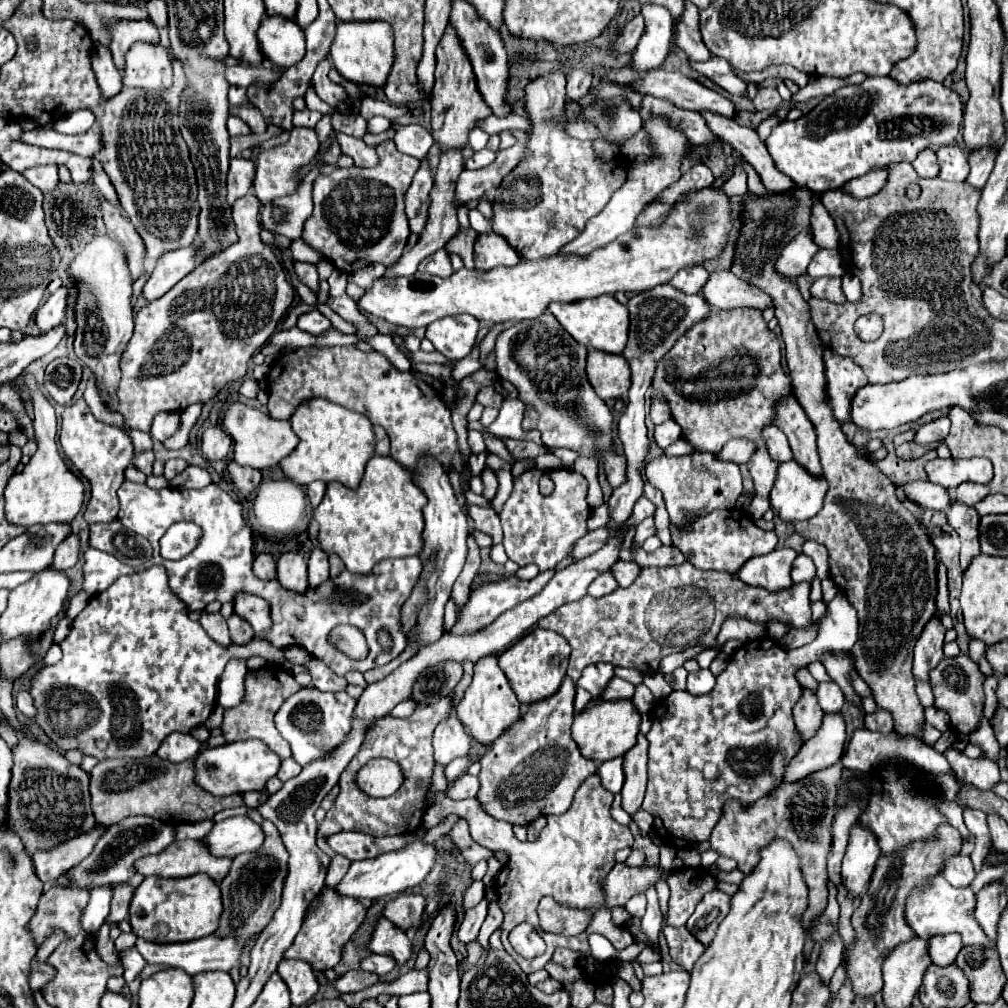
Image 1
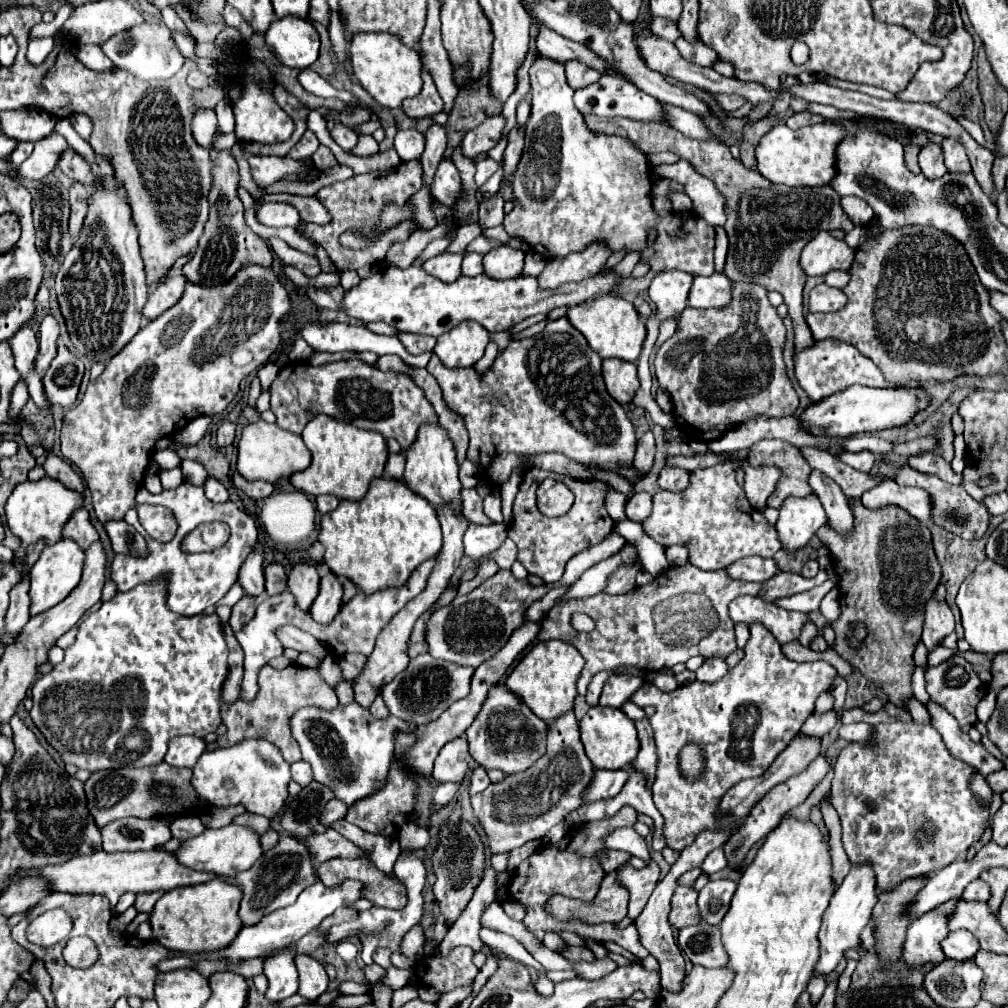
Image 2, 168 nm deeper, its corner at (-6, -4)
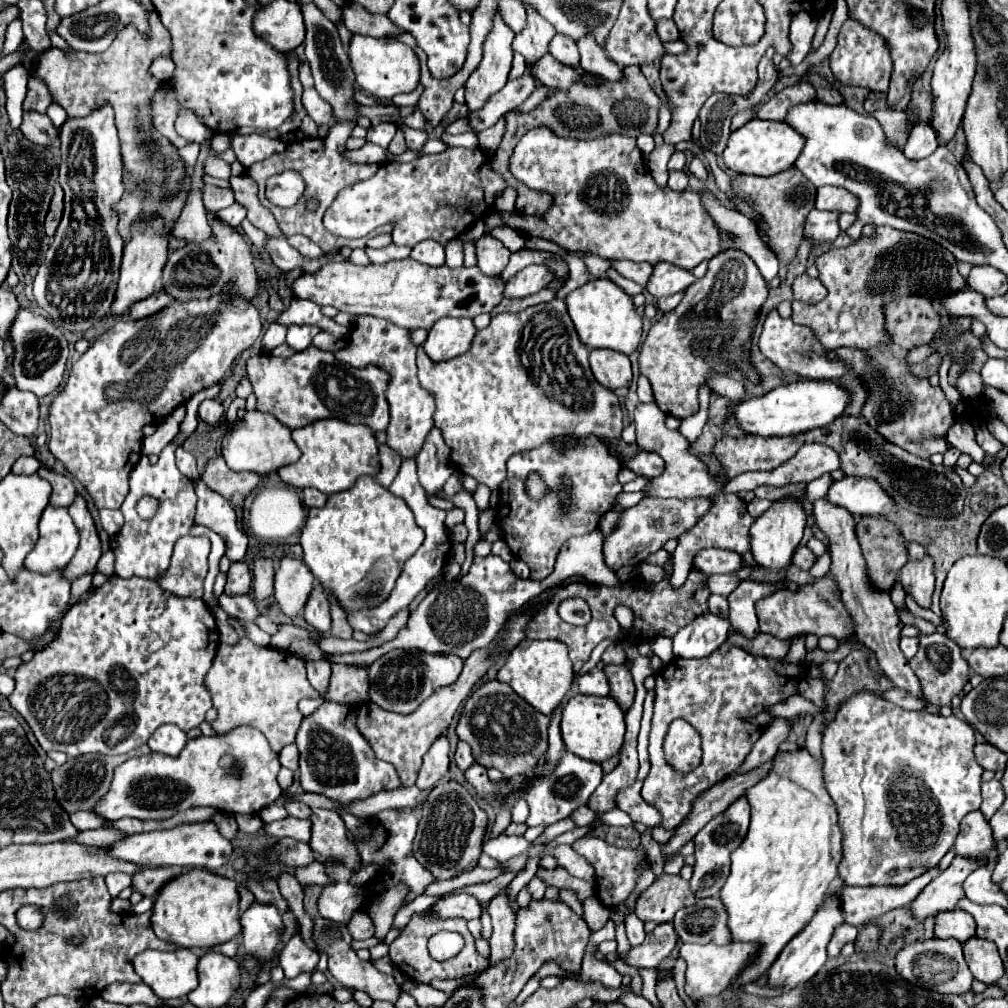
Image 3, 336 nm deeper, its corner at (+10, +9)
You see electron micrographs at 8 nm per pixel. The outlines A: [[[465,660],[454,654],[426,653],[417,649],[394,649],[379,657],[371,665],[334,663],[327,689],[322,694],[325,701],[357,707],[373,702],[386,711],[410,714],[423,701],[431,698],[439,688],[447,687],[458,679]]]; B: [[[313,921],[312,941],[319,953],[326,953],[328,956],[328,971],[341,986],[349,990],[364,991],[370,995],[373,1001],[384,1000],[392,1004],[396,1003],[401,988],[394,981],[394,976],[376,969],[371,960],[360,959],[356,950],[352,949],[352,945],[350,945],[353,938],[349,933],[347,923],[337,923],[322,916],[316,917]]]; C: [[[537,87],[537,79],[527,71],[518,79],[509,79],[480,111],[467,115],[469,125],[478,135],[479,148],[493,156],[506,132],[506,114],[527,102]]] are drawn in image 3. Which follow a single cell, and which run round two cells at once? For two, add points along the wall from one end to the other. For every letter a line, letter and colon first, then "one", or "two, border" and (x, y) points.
A: two, border (366, 666), (368, 673), (368, 698), (370, 700)
B: one
C: two, border (504, 116), (501, 116), (493, 124), (477, 133)

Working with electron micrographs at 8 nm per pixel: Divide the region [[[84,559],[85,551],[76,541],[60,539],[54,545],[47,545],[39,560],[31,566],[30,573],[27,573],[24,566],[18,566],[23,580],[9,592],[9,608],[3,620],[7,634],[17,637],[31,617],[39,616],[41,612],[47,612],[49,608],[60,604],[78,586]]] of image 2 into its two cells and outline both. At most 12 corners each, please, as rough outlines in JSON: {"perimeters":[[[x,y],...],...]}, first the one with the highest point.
{"perimeters":[[[47,545],[29,573],[31,617],[78,586],[85,551]],[[29,573],[9,592],[4,628],[17,637],[30,620]]]}

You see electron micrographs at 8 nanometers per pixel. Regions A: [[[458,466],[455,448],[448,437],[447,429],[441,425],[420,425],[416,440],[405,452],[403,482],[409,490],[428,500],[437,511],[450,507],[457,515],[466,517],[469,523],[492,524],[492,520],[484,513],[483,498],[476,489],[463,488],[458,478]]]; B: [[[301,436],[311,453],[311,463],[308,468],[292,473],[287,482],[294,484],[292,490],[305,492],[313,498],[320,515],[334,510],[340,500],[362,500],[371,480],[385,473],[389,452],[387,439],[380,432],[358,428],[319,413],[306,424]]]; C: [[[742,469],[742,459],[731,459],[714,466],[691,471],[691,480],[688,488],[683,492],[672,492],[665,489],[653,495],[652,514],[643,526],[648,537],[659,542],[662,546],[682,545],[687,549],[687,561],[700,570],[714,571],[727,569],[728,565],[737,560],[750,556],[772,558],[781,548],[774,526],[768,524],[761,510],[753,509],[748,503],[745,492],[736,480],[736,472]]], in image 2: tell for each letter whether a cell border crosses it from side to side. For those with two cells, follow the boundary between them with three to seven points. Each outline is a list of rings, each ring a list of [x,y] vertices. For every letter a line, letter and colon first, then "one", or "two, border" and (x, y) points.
A: two, border (463, 488), (460, 491), (462, 515)
B: two, border (313, 498), (321, 493), (331, 493), (340, 499)
C: one

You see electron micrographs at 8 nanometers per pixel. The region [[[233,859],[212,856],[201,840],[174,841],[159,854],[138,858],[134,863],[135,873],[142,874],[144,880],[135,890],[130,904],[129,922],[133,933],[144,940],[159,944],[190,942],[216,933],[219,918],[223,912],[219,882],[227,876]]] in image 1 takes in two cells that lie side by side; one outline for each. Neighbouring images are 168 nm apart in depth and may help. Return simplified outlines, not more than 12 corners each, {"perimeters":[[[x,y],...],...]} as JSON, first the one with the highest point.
{"perimeters":[[[201,840],[172,842],[138,858],[144,878],[204,873],[219,883],[233,859],[212,856]],[[207,874],[149,876],[128,919],[159,944],[215,934],[221,888]]]}

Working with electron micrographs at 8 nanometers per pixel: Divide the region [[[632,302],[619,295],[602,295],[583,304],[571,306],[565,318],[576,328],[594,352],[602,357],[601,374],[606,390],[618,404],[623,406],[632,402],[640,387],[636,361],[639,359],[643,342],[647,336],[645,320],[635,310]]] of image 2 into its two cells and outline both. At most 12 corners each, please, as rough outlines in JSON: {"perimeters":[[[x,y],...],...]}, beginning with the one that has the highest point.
{"perimeters":[[[607,294],[565,318],[602,359],[636,363],[647,336],[632,302]],[[602,360],[606,390],[618,404],[632,402],[640,387],[636,363]]]}

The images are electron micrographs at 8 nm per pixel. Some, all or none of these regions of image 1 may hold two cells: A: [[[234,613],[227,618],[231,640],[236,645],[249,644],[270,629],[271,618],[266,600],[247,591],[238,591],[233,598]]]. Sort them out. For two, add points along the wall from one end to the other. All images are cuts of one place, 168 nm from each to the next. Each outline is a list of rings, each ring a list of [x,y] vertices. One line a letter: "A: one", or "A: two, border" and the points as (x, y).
A: two, border (234, 613), (236, 612), (248, 622), (255, 635)

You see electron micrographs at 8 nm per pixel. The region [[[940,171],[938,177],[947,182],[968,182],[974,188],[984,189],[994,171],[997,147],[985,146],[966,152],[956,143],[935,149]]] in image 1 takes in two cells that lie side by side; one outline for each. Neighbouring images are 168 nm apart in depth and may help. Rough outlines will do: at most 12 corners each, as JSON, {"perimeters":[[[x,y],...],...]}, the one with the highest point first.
{"perimeters":[[[956,143],[935,149],[947,182],[965,182],[969,153]],[[998,149],[968,153],[970,172],[965,182],[984,189],[994,171]]]}

